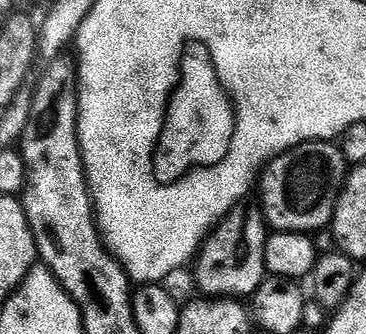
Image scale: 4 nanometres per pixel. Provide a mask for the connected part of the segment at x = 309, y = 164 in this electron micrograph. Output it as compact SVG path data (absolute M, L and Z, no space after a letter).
M311 142L289 148L269 161L260 173L256 192L258 188L261 219L275 232L314 234L317 228L333 221L334 204L347 175L348 165L337 143Z

